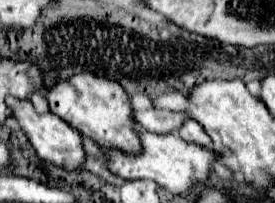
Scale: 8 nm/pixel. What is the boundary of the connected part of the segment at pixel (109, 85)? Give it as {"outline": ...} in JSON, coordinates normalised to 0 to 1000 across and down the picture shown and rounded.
{"outline":[[[287,355],[273,374],[251,374],[244,394],[215,394],[193,424],[164,424],[149,443],[164,473],[178,542],[207,562],[222,591],[244,591],[258,631],[273,631],[287,660],[331,680],[367,729],[425,729],[469,759],[498,759],[513,739],[505,670],[484,640],[476,591],[476,532],[455,473],[455,443],[433,424],[433,404],[353,374],[338,355]]]}

